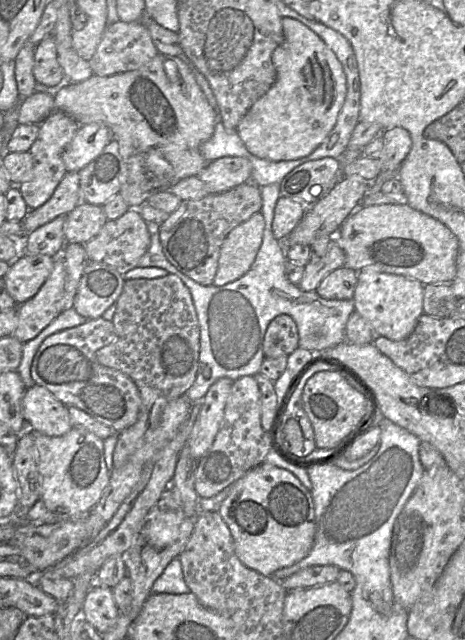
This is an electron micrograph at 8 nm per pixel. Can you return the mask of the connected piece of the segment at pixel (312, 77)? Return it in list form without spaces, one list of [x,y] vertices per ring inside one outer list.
[[[282,17],[283,43],[272,53],[277,78],[239,122],[236,131],[246,149],[254,156],[270,161],[294,160],[312,153],[335,126],[347,93],[343,66],[335,53],[311,29],[300,21]]]

